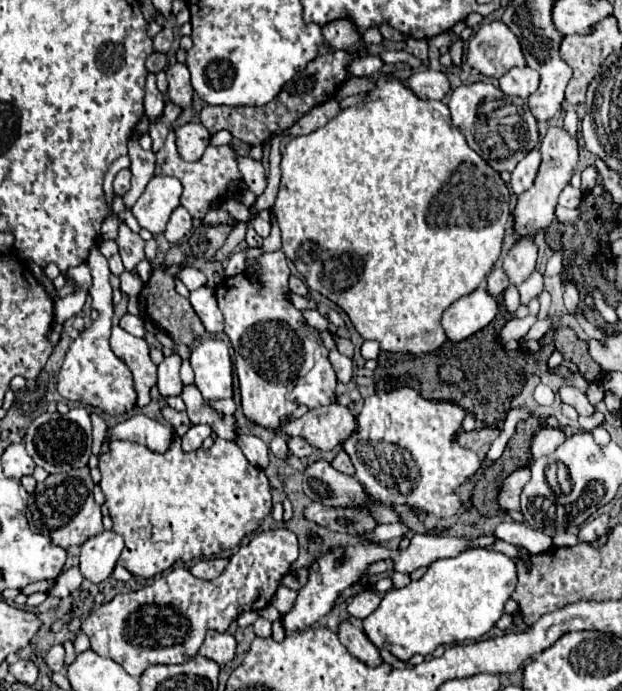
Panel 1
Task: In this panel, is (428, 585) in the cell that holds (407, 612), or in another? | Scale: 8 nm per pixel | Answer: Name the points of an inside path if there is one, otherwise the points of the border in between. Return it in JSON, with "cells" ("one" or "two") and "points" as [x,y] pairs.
{"cells":"one","points":[[425,603]]}

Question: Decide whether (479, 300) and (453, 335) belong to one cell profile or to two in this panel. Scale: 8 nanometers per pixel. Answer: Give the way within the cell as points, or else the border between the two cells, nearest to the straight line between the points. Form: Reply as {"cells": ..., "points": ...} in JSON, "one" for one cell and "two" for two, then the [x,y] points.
{"cells":"one","points":[[471,320]]}

